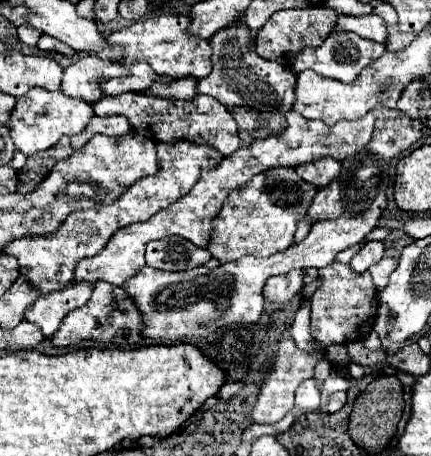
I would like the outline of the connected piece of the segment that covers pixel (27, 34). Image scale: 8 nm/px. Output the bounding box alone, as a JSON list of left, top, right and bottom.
[17,24,41,46]

